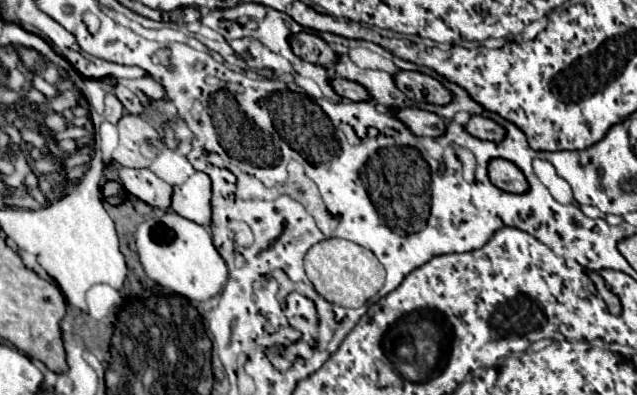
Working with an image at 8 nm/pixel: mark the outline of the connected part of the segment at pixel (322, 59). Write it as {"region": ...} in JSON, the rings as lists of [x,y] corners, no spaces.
{"region":[[[295,33],[289,37],[289,45],[293,49],[293,53],[309,63],[315,65],[325,65],[325,63],[335,63],[337,55],[335,51],[315,33]]]}

